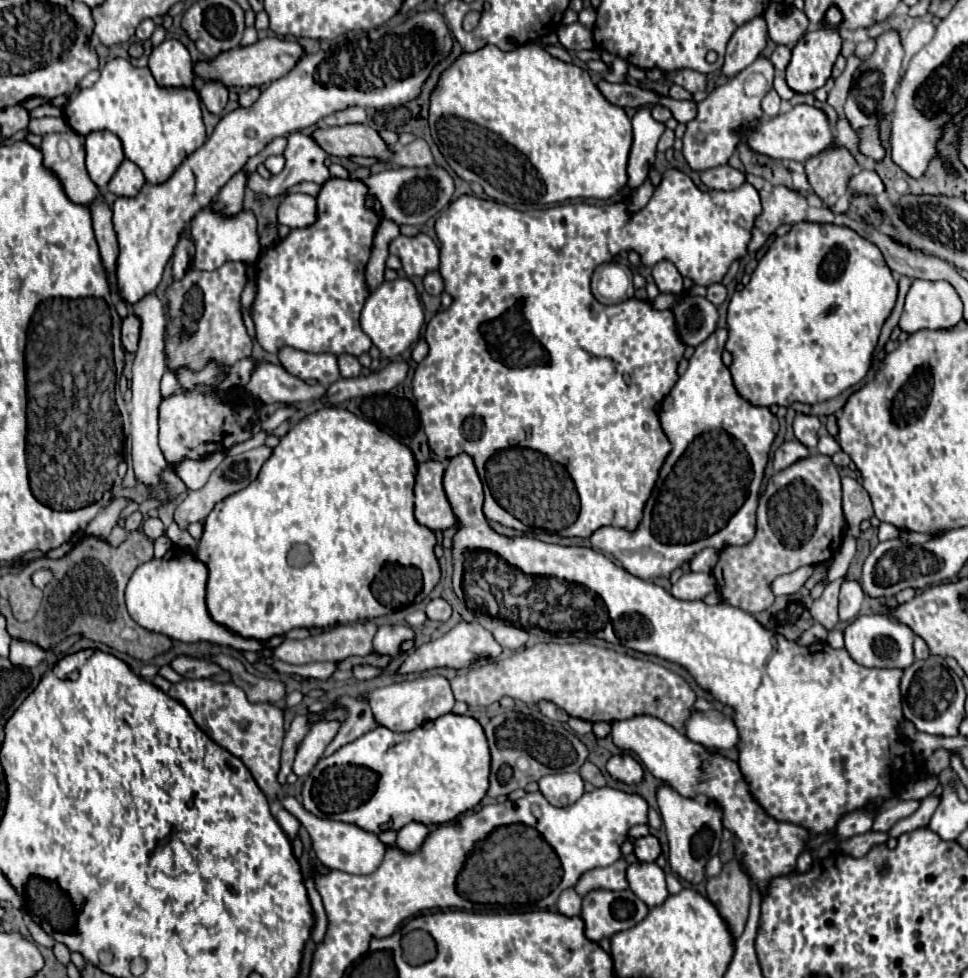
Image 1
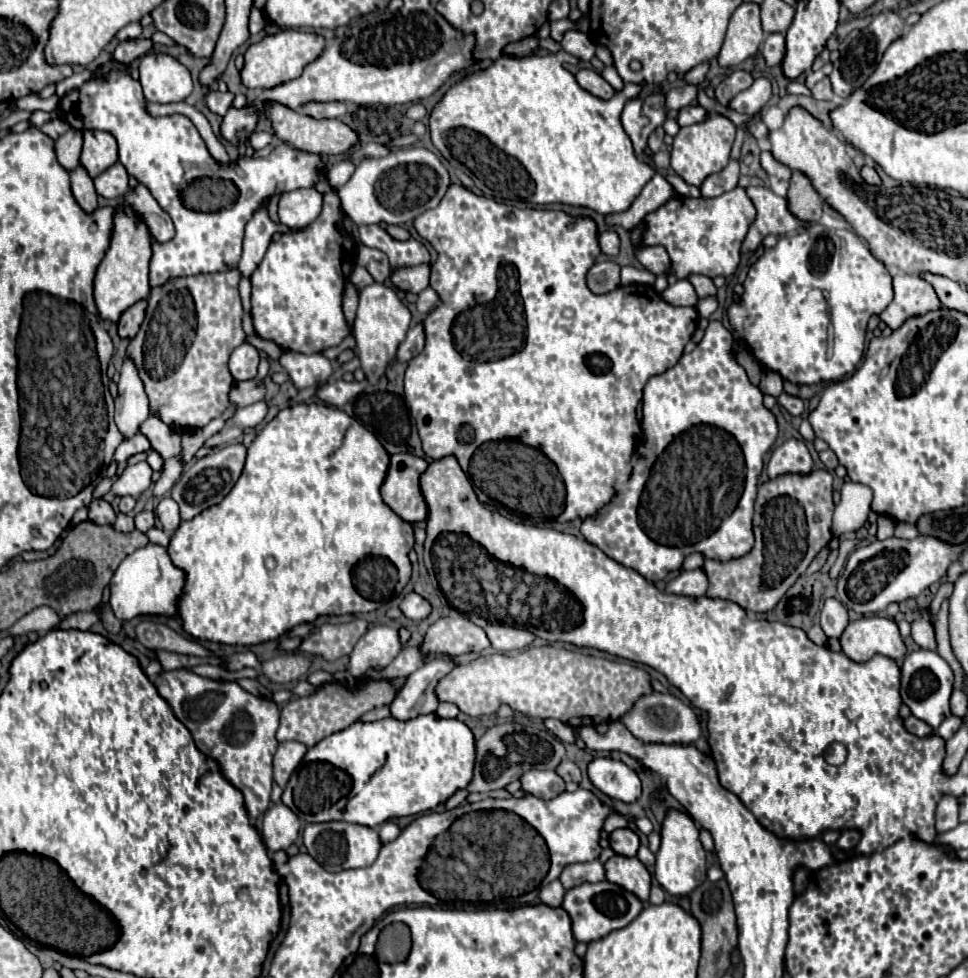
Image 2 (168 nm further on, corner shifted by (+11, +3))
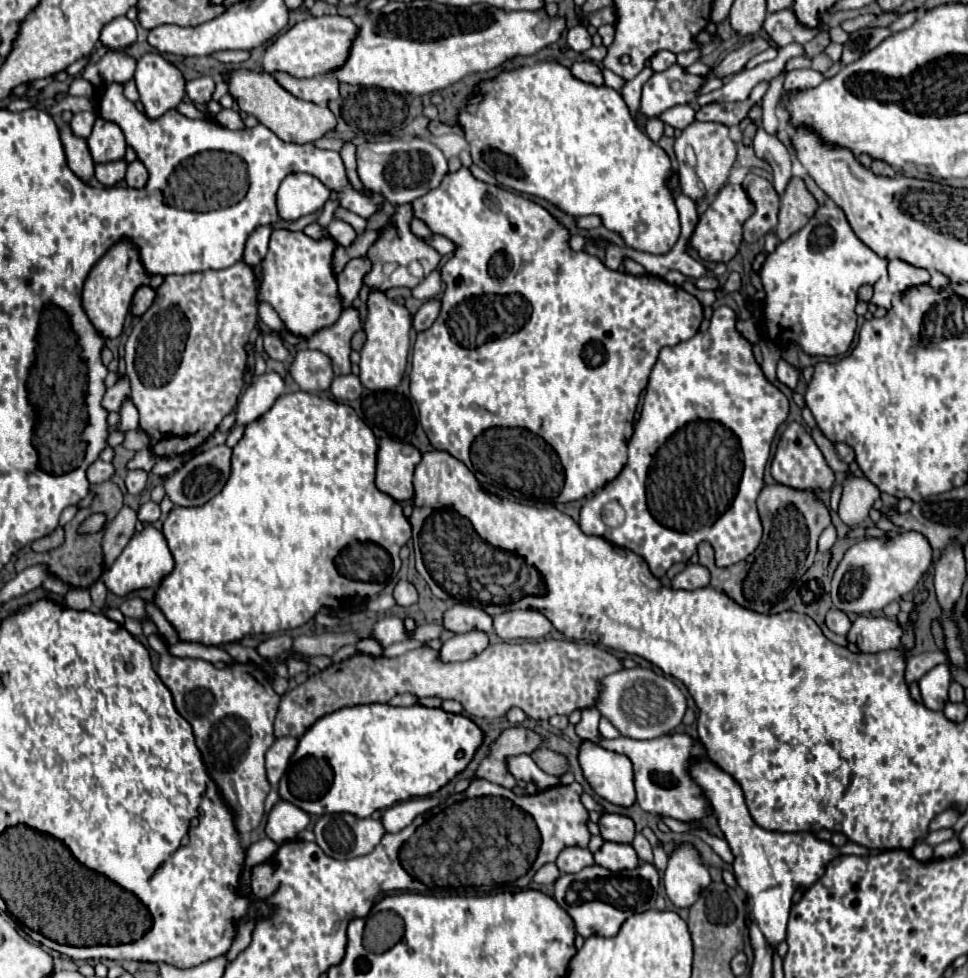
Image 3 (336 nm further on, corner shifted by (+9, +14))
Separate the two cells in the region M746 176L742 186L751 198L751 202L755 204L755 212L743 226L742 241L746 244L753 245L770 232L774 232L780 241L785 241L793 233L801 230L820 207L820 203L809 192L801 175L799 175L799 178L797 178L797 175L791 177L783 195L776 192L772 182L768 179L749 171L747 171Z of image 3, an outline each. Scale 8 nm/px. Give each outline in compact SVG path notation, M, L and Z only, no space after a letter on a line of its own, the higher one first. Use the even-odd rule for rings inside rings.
M747 171L743 188L755 204L755 212L743 226L742 241L755 244L766 234L774 232L779 222L781 195L776 192L772 182Z
M792 176L784 194L781 195L779 222L774 234L780 241L785 241L793 233L801 230L819 207L820 203L807 189L803 176Z

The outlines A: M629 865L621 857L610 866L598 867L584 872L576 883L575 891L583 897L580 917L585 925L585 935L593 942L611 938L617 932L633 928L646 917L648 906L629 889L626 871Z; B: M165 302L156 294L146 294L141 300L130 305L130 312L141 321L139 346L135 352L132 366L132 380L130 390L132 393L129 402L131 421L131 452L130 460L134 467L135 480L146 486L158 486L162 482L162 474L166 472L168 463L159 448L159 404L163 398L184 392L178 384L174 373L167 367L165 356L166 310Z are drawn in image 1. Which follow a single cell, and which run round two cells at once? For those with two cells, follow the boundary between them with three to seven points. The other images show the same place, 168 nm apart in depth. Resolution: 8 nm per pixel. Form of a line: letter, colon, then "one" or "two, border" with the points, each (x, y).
A: two, border (628, 889), (611, 890), (595, 888), (582, 896)
B: two, border (167, 368), (159, 380), (159, 394), (162, 398)

